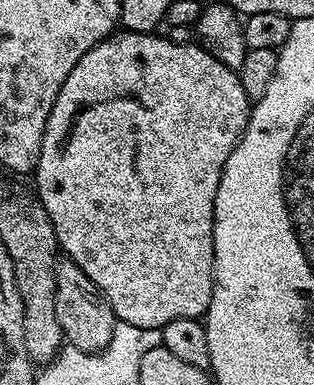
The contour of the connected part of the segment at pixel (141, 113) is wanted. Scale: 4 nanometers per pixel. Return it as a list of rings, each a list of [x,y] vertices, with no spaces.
[[[116,30],[93,45],[93,49],[89,49],[89,53],[85,53],[85,57],[73,65],[73,73],[65,77],[65,85],[61,85],[61,93],[57,93],[57,101],[53,101],[53,109],[45,125],[41,157],[33,172],[34,190],[39,204],[53,225],[60,252],[81,268],[85,277],[93,281],[93,285],[97,285],[97,289],[109,301],[118,322],[153,330],[162,329],[169,325],[169,321],[206,316],[215,288],[213,233],[217,185],[221,181],[225,161],[229,161],[229,153],[233,153],[239,138],[247,129],[247,117],[251,114],[252,106],[252,100],[248,99],[245,89],[241,89],[237,71],[217,61],[217,57],[213,57],[213,53],[206,51],[198,42],[175,44],[159,33]]]

